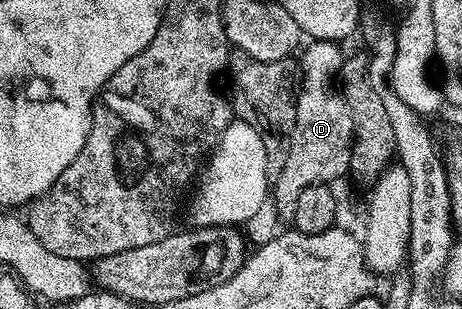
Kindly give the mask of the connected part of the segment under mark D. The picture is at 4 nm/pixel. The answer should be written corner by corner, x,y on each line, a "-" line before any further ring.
319,39
308,45
309,48
300,52
301,71
305,76
299,79
297,112
293,134
289,136
287,161
271,183
271,203
277,206
285,221
295,217
295,201
299,201
303,189
320,183
332,184
340,175
348,176
353,156
353,118
339,86
343,62
343,54
337,48
340,46
332,39

